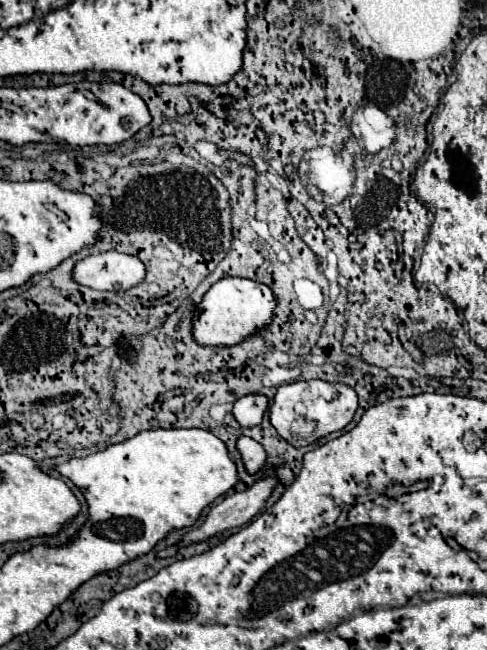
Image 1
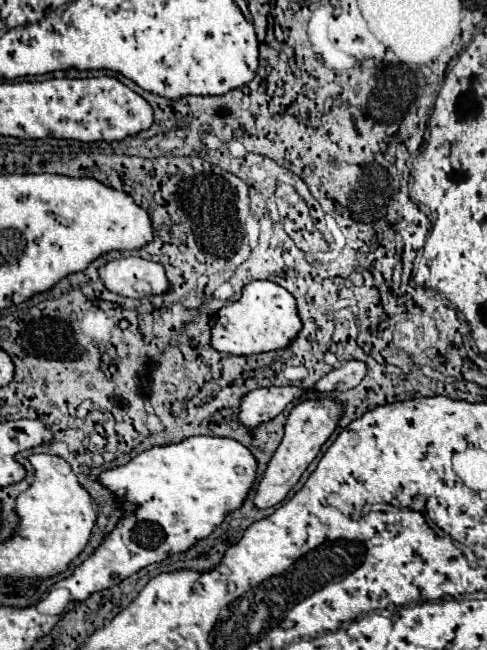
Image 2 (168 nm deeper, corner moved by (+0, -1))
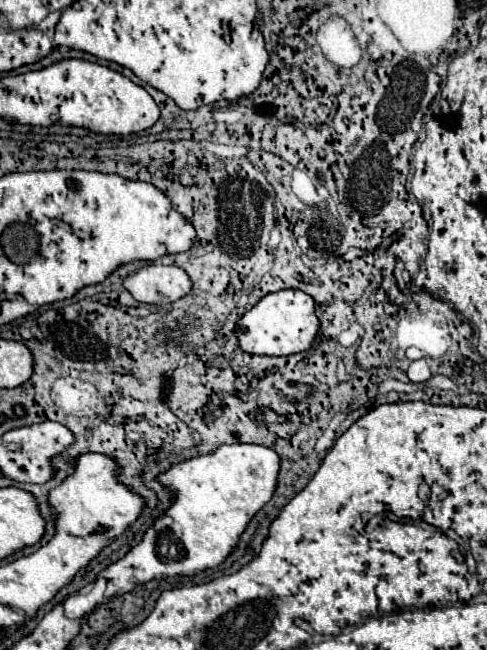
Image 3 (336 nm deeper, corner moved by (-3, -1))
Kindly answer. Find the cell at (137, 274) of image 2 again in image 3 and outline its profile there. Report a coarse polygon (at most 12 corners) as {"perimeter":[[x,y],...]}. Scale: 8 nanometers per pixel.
{"perimeter":[[159,263],[125,279],[141,303],[175,303],[191,293],[181,267]]}

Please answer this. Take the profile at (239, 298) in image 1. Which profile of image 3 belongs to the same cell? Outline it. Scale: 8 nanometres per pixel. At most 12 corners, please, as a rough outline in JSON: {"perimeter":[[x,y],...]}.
{"perimeter":[[269,293],[241,317],[237,339],[253,355],[313,345],[313,297]]}

